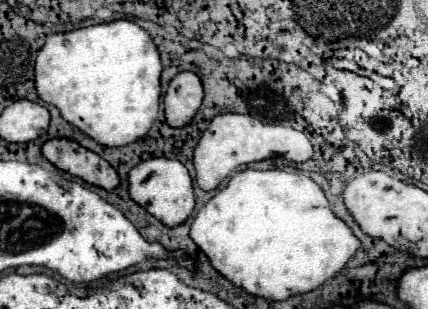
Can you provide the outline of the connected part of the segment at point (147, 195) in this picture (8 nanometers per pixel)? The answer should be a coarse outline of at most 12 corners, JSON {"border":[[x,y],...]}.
{"border":[[170,158],[128,174],[128,194],[164,226],[194,210],[192,178]]}

